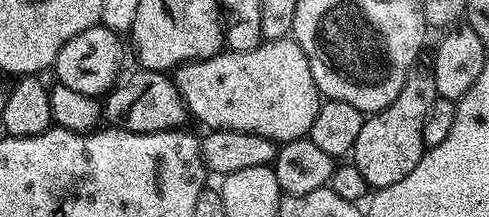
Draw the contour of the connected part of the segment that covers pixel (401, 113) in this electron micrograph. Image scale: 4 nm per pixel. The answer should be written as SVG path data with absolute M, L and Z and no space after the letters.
M413 70L402 85L402 93L398 93L386 109L365 118L362 133L358 133L358 141L354 141L350 162L356 166L358 173L362 173L362 177L366 177L369 188L379 189L394 185L394 181L402 181L402 177L406 177L406 173L410 173L410 169L414 169L424 156L426 148L422 141L422 125L426 121L426 112L438 96L431 70L420 70Z

